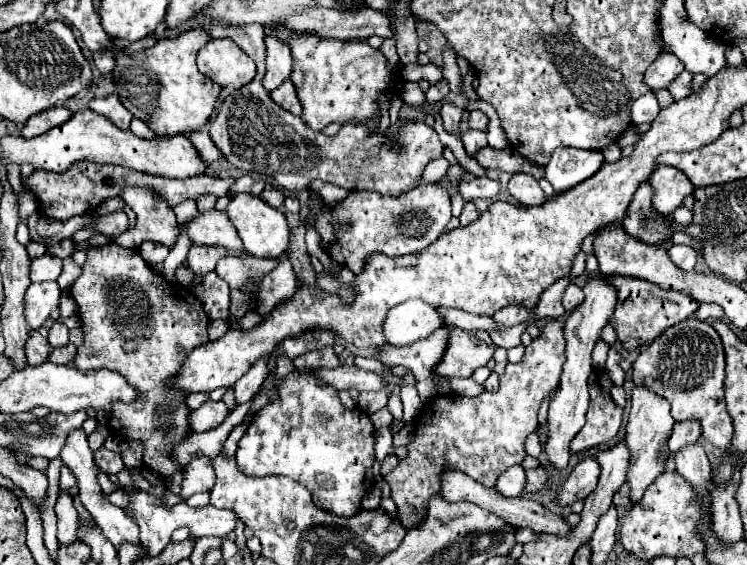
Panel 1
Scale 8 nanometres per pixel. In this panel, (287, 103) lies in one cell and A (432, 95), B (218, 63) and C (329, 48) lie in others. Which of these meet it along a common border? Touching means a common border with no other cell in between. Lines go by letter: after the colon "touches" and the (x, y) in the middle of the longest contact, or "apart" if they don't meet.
A: apart
B: apart
C: touches (296, 96)

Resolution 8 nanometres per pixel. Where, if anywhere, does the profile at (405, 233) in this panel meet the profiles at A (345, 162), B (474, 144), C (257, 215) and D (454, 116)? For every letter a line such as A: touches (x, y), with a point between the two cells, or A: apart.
A: touches (383, 193)
B: apart
C: apart
D: apart

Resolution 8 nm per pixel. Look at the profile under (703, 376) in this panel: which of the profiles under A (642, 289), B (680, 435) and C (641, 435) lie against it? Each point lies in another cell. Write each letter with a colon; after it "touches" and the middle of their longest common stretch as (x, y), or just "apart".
A: touches (665, 329)
B: touches (695, 419)
C: touches (659, 395)

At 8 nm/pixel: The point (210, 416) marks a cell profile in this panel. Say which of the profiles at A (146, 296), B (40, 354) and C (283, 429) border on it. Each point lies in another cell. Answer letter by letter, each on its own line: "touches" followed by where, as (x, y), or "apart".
A: touches (188, 422)
B: apart
C: apart

